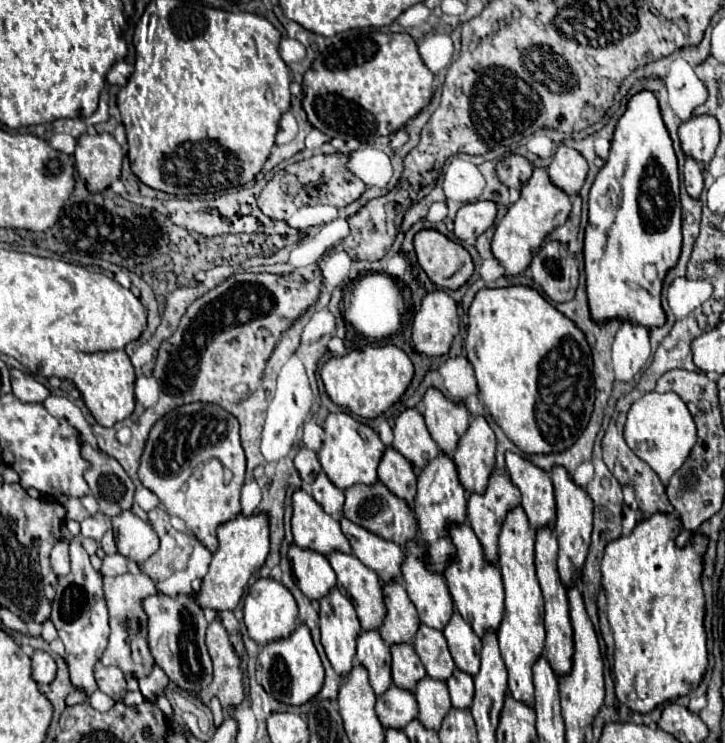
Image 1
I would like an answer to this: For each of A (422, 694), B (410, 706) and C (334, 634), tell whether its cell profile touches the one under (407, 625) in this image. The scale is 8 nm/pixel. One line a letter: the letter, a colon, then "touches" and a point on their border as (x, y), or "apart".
A: apart
B: apart
C: apart

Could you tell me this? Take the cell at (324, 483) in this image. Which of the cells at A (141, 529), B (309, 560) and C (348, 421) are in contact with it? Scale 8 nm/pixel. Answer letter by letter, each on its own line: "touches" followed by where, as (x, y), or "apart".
A: apart
B: apart
C: touches (332, 481)

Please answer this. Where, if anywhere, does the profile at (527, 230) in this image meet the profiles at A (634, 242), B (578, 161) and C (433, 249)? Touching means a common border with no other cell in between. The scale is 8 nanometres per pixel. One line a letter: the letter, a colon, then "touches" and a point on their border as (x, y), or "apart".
A: apart
B: touches (554, 183)
C: apart

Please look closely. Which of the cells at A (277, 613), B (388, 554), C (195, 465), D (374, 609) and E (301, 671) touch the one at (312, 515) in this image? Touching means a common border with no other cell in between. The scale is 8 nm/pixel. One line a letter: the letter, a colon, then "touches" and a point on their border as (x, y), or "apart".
A: apart
B: touches (344, 535)
C: apart
D: touches (339, 551)
E: apart

